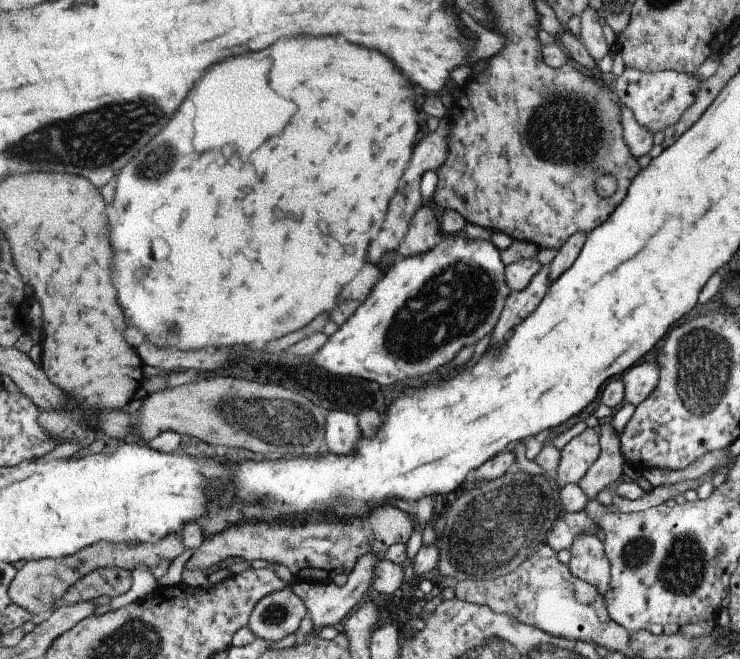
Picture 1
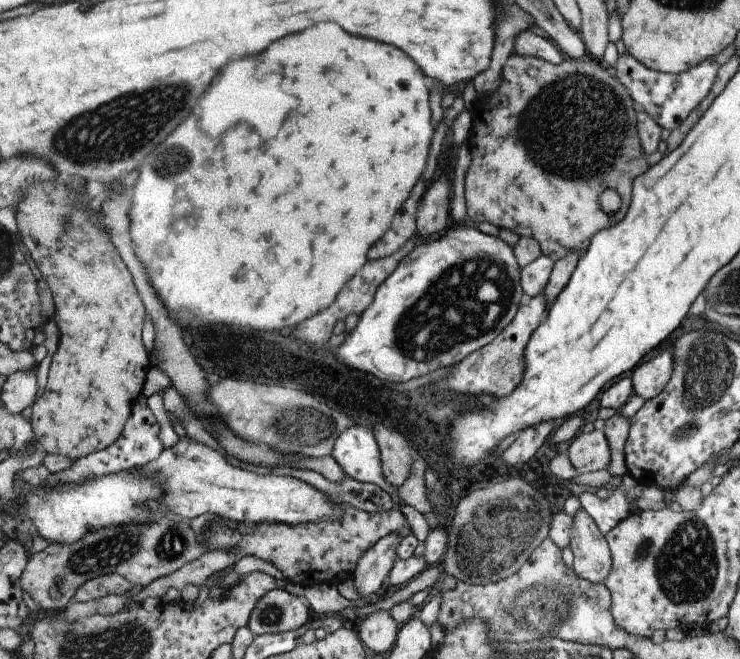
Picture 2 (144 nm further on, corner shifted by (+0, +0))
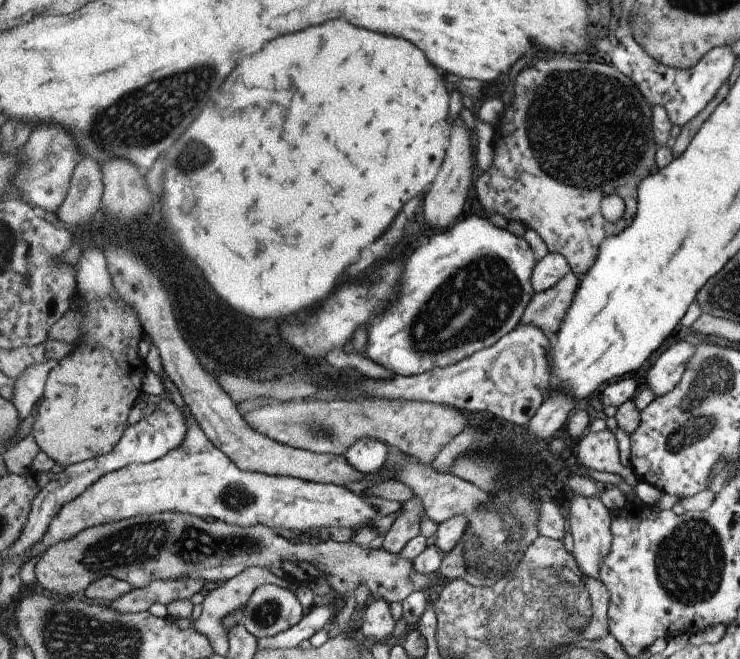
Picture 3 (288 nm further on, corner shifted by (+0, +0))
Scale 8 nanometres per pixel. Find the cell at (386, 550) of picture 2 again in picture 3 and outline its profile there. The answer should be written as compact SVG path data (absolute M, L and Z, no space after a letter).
M411 498L411 502L407 502L401 508L401 514L397 516L397 520L393 522L391 530L385 534L385 542L383 548L393 552L393 554L401 554L405 550L405 546L421 536L421 520L423 516L427 516L423 498Z

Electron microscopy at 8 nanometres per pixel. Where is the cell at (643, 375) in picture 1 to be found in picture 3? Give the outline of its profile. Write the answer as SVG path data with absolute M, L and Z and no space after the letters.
M677 342L671 348L667 348L665 352L661 352L657 356L657 360L653 362L651 370L647 372L647 378L645 378L647 388L657 398L671 392L683 378L687 362L693 358L695 352L697 352L697 346L687 344L687 342Z

